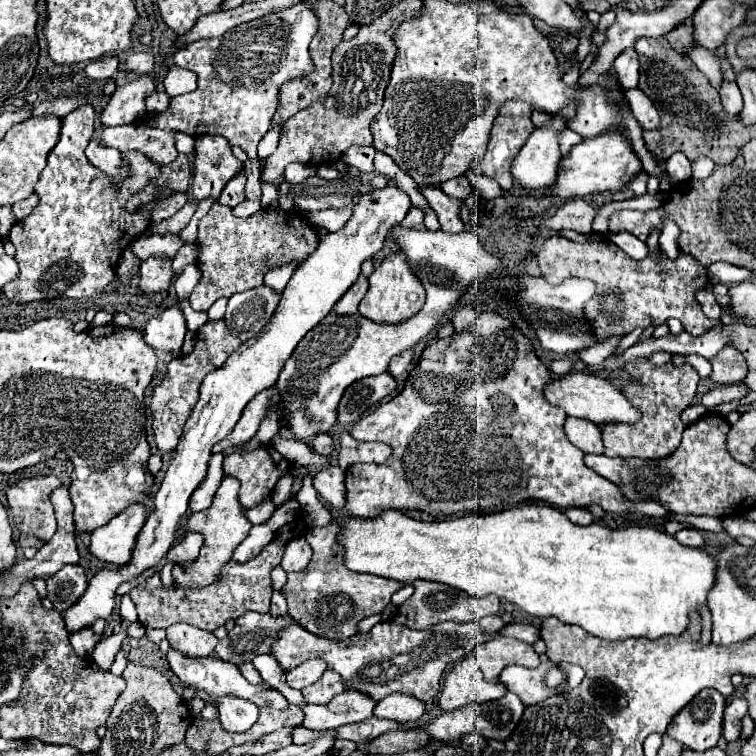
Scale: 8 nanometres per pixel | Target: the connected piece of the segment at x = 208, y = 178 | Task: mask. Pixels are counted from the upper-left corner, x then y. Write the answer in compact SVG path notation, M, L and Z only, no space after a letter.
M203 135L195 145L195 175L191 193L197 201L205 197L219 197L223 187L243 169L243 163L235 159L231 147L223 137Z

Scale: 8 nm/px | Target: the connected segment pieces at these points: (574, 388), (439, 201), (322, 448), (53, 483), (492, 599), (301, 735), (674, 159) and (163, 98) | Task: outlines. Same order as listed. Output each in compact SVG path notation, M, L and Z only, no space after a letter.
M569 373L565 377L551 379L543 389L543 395L551 405L561 407L569 417L589 419L597 425L605 425L609 421L639 421L639 411L627 401L627 397L623 397L619 389L613 387L609 381L593 375Z
M419 187L421 195L429 203L429 207L437 213L443 231L459 233L465 229L465 223L459 219L459 201L445 195L439 187Z
M317 435L317 437L313 439L311 447L313 447L313 451L319 453L319 455L329 455L329 453L333 453L333 449L335 449L331 435Z
M41 475L19 479L15 485L7 487L7 505L13 513L15 527L25 535L35 535L49 541L57 529L53 519L53 507L49 495L57 489L61 481L55 475Z
M415 581L413 587L415 587L415 593L397 609L397 615L393 619L395 623L411 627L411 629L427 629L441 621L479 621L487 615L499 613L501 603L499 603L499 597L495 597L495 595L477 599L477 597L471 597L449 585L431 583L431 581Z
M295 727L293 729L293 743L295 745L303 745L303 743L309 743L313 739L317 739L321 733L315 733L315 731L309 731L305 727Z
M673 153L667 161L665 161L665 169L679 181L687 181L691 179L691 163L683 153Z
M155 91L155 93L149 93L149 95L147 95L147 111L149 111L149 113L161 113L161 111L165 111L167 107L169 107L169 97L167 97L167 93Z

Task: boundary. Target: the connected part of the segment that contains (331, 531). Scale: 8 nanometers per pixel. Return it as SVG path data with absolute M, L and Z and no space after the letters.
M337 523L325 527L311 527L307 531L307 543L313 549L313 559L301 573L287 573L287 583L283 593L289 603L289 615L309 633L317 637L327 637L331 641L343 641L357 635L357 625L361 619L383 613L395 591L403 585L399 581L355 573L343 565L343 547L337 545L335 533L339 533Z

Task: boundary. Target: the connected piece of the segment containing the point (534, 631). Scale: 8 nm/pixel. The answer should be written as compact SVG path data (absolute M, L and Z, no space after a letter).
M509 623L505 625L503 629L499 629L497 633L493 635L507 635L507 637L515 637L519 641L525 641L525 643L535 643L539 641L539 629L535 625L529 625L529 623Z

